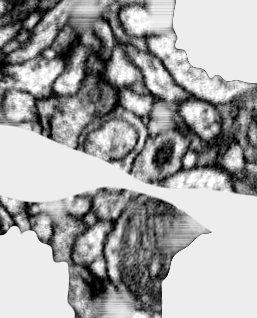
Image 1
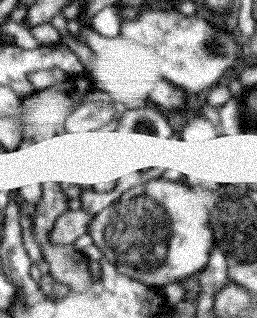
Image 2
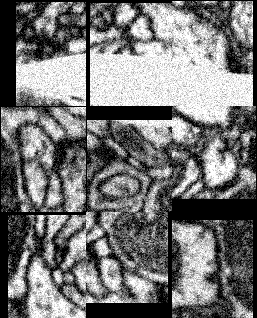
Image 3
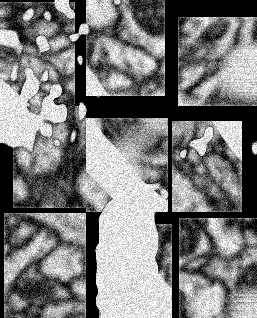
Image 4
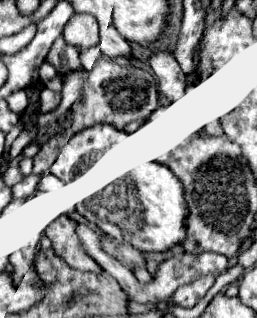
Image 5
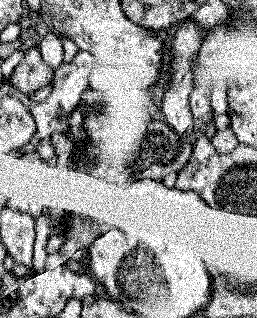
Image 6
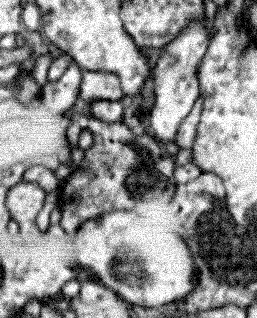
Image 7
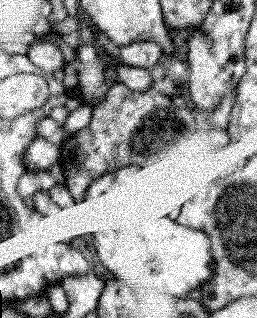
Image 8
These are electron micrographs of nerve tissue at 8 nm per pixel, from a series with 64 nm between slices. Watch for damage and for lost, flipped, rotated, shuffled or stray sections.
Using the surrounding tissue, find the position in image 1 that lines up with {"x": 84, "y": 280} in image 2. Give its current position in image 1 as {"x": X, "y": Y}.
{"x": 94, "y": 313}

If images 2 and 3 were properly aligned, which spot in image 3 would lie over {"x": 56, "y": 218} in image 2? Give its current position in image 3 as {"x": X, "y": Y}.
{"x": 85, "y": 226}

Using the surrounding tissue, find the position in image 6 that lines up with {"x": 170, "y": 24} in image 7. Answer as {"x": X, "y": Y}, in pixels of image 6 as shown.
{"x": 171, "y": 9}

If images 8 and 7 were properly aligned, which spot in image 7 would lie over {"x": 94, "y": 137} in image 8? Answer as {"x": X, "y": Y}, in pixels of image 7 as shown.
{"x": 81, "y": 178}

